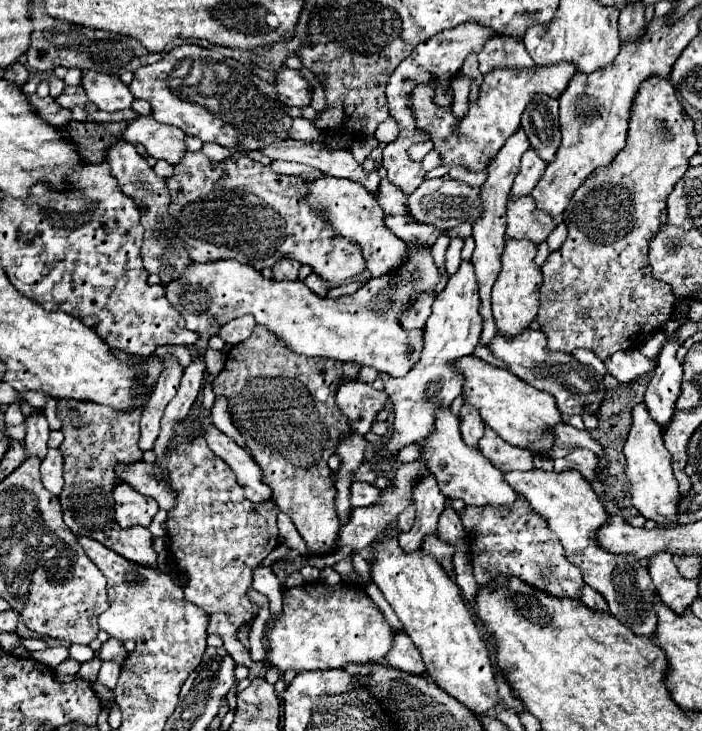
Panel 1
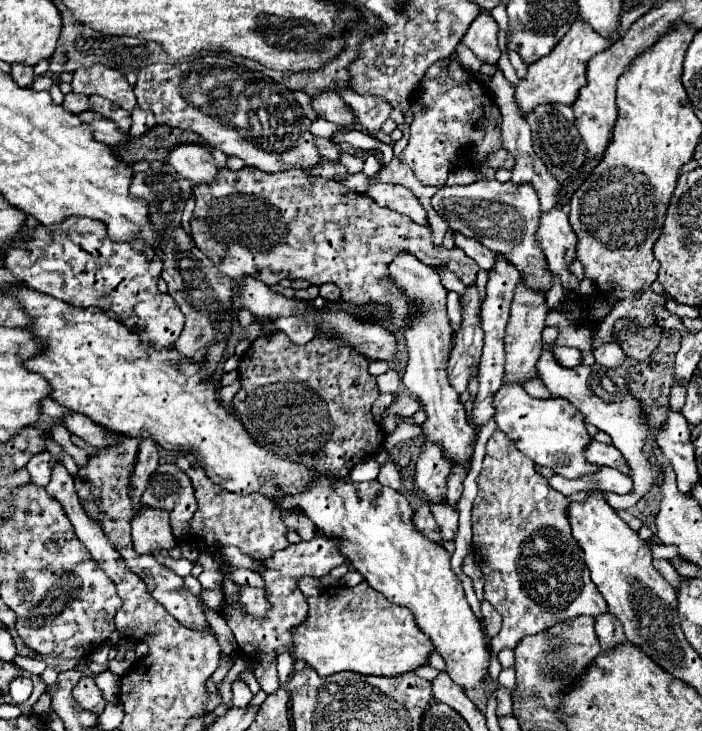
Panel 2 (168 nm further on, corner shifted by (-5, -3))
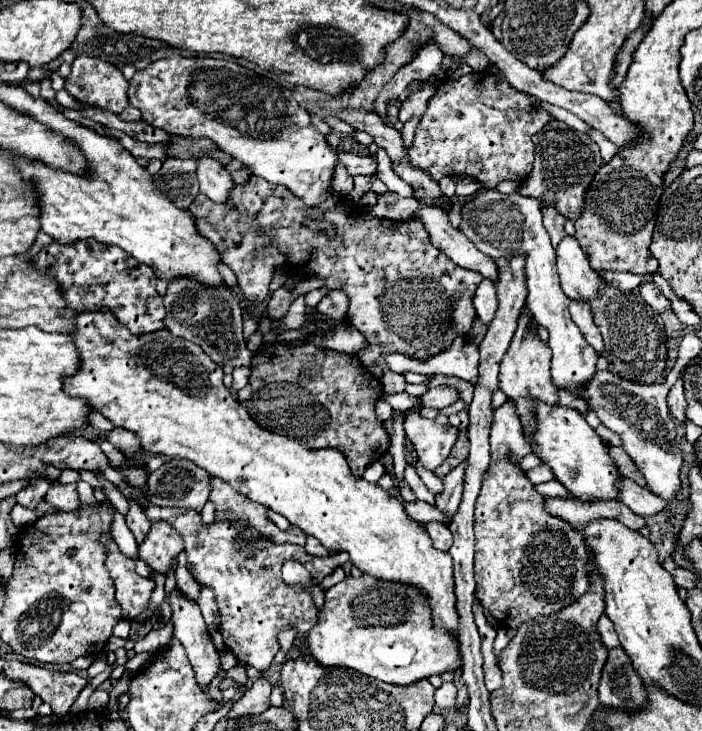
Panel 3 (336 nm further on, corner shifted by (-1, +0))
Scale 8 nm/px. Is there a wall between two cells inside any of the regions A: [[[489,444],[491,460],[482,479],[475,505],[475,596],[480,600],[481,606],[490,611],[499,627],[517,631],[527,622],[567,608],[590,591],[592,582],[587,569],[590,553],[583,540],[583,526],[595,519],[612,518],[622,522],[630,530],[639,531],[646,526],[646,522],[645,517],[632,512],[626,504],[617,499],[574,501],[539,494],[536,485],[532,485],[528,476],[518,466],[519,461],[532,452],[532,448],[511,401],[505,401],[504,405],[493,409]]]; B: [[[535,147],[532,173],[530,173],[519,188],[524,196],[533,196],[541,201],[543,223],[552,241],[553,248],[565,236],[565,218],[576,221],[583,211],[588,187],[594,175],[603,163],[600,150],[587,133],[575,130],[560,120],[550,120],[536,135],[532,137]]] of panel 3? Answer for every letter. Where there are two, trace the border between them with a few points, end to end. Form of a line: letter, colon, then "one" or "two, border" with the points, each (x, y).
A: two, border (547, 497), (545, 506), (552, 514), (558, 515), (581, 530)
B: two, border (541, 203), (549, 202), (565, 217)

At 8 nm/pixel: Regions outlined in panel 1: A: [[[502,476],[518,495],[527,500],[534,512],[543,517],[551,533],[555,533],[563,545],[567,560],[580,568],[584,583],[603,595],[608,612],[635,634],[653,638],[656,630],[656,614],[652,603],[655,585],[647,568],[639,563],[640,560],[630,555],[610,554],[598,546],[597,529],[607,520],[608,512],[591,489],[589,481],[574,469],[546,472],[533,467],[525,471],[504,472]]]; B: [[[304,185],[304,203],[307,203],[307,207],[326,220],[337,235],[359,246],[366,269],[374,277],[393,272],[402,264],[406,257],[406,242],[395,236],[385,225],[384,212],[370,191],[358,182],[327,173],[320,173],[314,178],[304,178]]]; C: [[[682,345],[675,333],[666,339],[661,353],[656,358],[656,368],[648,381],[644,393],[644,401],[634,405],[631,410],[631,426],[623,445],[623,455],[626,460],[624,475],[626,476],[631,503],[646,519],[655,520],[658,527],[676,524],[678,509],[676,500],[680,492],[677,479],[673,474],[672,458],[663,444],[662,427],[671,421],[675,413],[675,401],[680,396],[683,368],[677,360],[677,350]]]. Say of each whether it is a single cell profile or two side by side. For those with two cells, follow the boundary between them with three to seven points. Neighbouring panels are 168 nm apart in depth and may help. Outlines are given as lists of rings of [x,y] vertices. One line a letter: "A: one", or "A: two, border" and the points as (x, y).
A: one
B: one
C: two, border (644, 401), (649, 413), (661, 427)

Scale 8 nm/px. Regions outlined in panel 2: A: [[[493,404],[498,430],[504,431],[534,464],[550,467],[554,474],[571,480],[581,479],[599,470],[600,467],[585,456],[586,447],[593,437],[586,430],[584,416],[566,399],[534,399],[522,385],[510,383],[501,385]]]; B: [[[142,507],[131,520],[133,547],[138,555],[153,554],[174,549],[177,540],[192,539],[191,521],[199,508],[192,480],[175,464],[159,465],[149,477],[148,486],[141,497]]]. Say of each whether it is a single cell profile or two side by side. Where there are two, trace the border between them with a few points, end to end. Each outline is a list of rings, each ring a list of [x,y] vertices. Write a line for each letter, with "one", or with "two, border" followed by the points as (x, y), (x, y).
A: one
B: two, border (145, 507), (163, 508), (168, 513), (169, 523), (177, 539)

